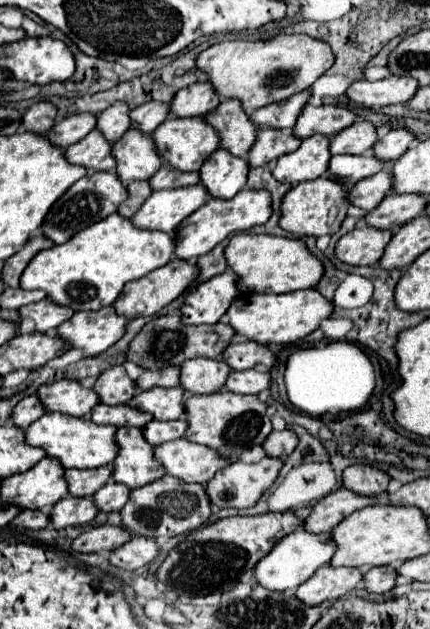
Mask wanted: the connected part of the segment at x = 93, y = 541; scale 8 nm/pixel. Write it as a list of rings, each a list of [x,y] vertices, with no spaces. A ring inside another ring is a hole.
[[[100,525],[76,537],[72,541],[72,549],[78,553],[102,553],[102,551],[114,551],[126,541],[130,541],[130,533],[126,529],[122,527],[118,529],[112,525]]]

